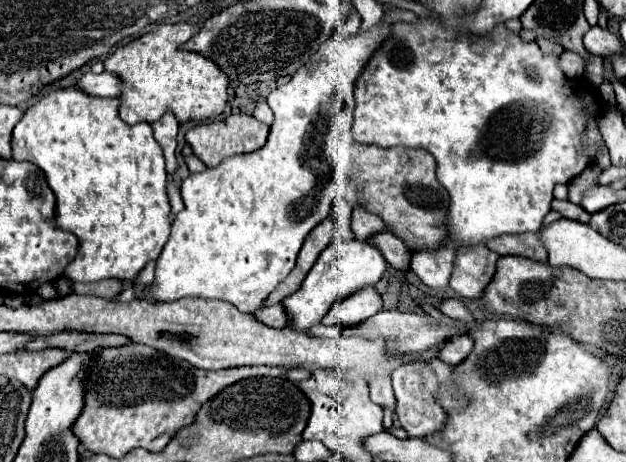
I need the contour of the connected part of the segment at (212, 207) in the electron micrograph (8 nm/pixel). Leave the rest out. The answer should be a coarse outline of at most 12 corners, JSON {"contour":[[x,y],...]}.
{"contour":[[334,33],[266,145],[182,181],[150,301],[260,309],[328,217],[344,91],[392,33]]}

